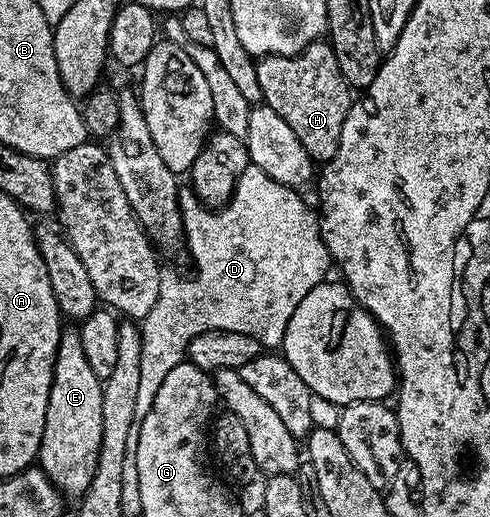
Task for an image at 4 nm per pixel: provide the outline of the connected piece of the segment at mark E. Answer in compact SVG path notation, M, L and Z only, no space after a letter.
M64 329L59 335L57 356L53 364L53 384L49 388L49 404L45 408L45 428L39 445L38 469L47 473L47 478L55 485L64 499L78 500L93 481L93 472L97 472L97 452L101 450L101 392L103 384L89 368L85 360L85 348L81 348L81 336L78 329Z

